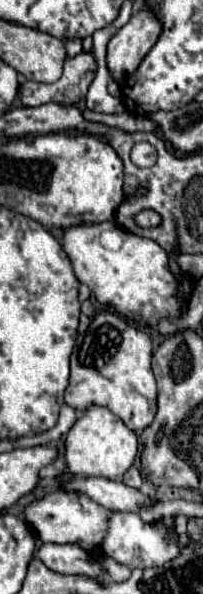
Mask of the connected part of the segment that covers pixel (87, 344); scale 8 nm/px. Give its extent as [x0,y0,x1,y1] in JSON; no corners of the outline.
[66,312,156,432]

